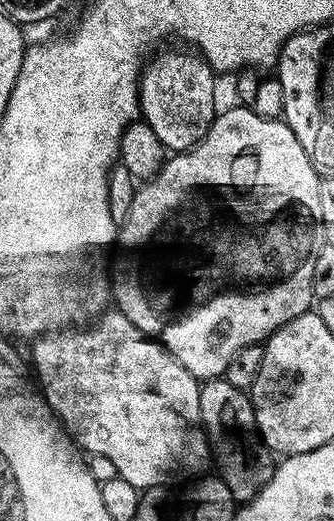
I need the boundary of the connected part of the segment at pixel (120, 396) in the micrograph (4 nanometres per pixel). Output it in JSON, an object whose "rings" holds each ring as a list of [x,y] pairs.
{"rings":[[[118,309],[108,310],[98,316],[90,325],[79,325],[74,329],[64,329],[40,335],[38,339],[34,340],[32,347],[35,347],[31,351],[31,359],[35,362],[33,375],[37,380],[38,390],[43,398],[47,400],[47,404],[52,411],[55,412],[56,419],[63,424],[63,430],[84,452],[100,455],[101,457],[109,457],[109,461],[113,461],[113,465],[117,465],[119,478],[129,481],[129,485],[140,489],[163,487],[168,485],[167,483],[173,482],[174,479],[179,479],[182,475],[187,475],[190,471],[197,470],[206,459],[208,462],[207,431],[201,421],[200,380],[196,379],[193,373],[189,373],[189,369],[185,369],[185,365],[181,365],[181,361],[177,361],[177,357],[170,355],[161,344],[153,339],[148,339],[143,331],[137,329],[137,325],[133,325],[133,321],[129,321],[129,317],[122,315]]]}

